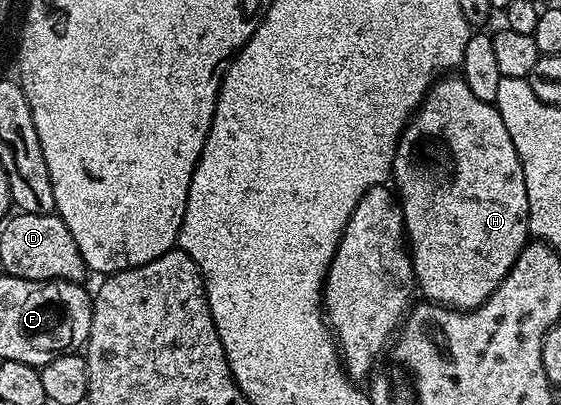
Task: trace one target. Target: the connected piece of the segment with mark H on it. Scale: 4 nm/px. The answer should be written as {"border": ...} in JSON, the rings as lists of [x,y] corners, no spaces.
{"border":[[[443,75],[436,80],[435,84],[427,90],[427,96],[419,104],[414,117],[411,118],[408,126],[403,131],[403,136],[399,138],[399,145],[395,148],[395,163],[393,166],[393,181],[399,184],[397,188],[397,200],[403,207],[403,226],[407,228],[407,239],[411,250],[411,266],[415,268],[415,279],[418,288],[423,289],[423,293],[428,302],[437,305],[446,305],[453,309],[475,309],[509,275],[517,255],[529,243],[529,195],[525,191],[525,175],[521,167],[521,159],[517,155],[517,147],[513,147],[513,139],[509,139],[509,130],[501,119],[498,109],[489,101],[477,99],[473,91],[469,91],[469,83],[465,83],[462,76],[447,77]]]}

